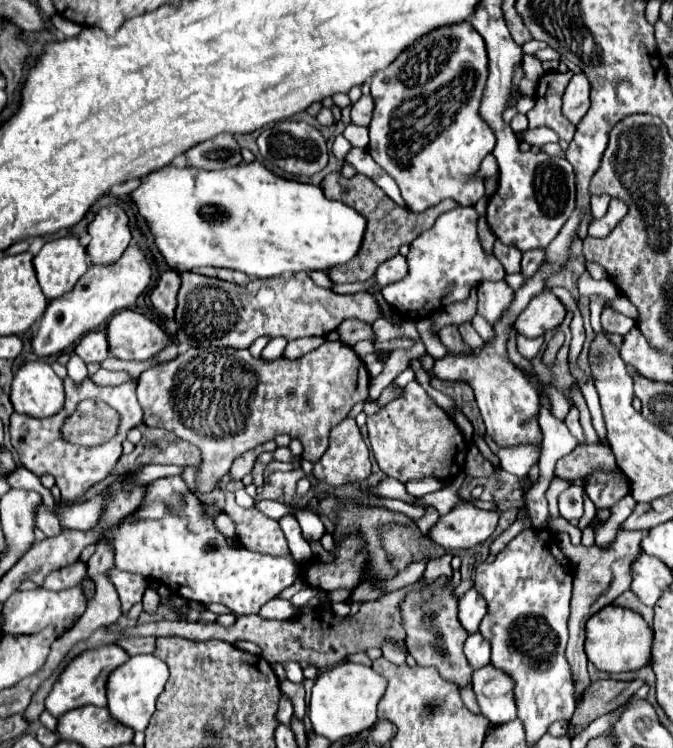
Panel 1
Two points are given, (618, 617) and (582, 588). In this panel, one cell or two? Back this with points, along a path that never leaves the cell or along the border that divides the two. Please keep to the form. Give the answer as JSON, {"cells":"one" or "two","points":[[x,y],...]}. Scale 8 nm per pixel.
{"cells":"two","points":[[588,661],[584,649],[587,620],[599,612],[601,608],[609,607],[613,603]]}

